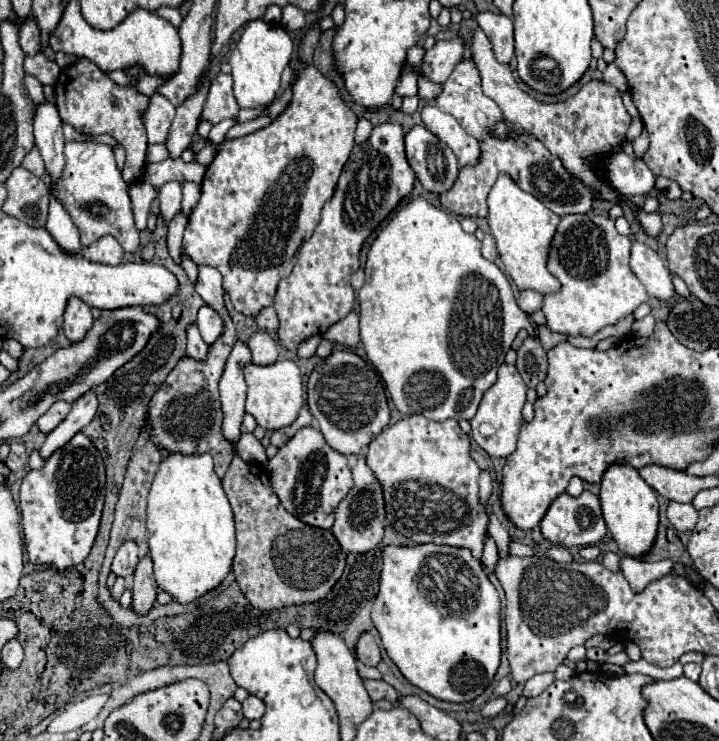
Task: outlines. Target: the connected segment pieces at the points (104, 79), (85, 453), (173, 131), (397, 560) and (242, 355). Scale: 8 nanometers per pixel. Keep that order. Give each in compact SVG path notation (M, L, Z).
M79 58L71 66L61 70L55 84L55 104L63 122L71 124L79 134L99 136L111 134L123 144L127 152L123 180L133 186L143 178L145 156L147 156L147 134L143 124L143 112L149 106L149 96L141 94L137 88L115 84L105 72L101 72L91 60Z
M75 434L63 448L55 450L41 470L29 470L21 482L21 516L23 516L23 534L25 534L25 550L29 554L29 562L35 566L51 566L63 572L69 566L81 564L95 542L101 510L105 498L105 466L99 450L85 434Z
M205 76L205 82L199 88L199 92L177 108L175 120L169 128L167 142L165 142L169 150L169 158L181 158L181 154L189 148L193 132L197 130L197 124L199 124L199 116L201 116L205 98L207 98L207 90L209 90L209 78Z
M439 544L385 546L381 560L379 594L371 618L389 658L411 684L439 700L469 702L477 698L493 680L501 660L501 600L483 564L467 548Z
M237 342L227 360L225 372L219 382L221 408L223 408L223 436L235 446L241 438L241 422L245 416L245 396L247 384L243 378L243 368L251 362L251 352L245 342Z

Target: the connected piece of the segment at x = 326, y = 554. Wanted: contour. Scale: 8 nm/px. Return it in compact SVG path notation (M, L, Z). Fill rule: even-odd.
M239 456L233 458L223 478L223 488L231 502L237 528L233 574L245 598L263 612L293 604L313 604L325 598L347 564L333 532L307 526L289 514L273 492L267 470L247 464Z

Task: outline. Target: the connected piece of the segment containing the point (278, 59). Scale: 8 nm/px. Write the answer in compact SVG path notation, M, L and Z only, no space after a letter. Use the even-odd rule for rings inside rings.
M253 20L245 26L235 50L229 56L229 64L233 68L231 76L235 82L233 92L241 108L257 108L273 102L281 84L281 72L291 60L291 52L293 52L293 42L279 24Z

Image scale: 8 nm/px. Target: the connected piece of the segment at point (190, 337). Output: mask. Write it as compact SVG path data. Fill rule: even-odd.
M189 326L187 330L187 356L193 360L205 360L209 352L209 344L205 344L205 340L201 338L197 326Z

